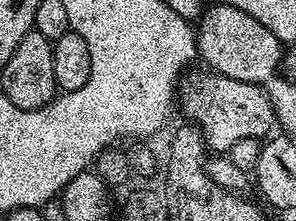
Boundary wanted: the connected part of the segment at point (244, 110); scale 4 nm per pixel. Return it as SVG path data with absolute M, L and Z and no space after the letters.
M206 72L200 77L188 76L187 86L185 81L181 89L181 109L183 105L187 112L186 120L199 130L206 148L208 145L211 151L223 155L233 147L233 143L254 137L266 138L276 128L275 112L267 98L266 88Z

